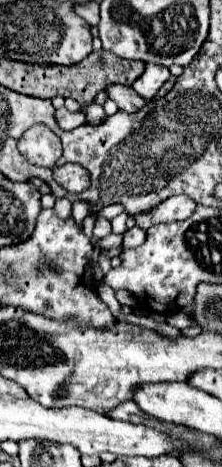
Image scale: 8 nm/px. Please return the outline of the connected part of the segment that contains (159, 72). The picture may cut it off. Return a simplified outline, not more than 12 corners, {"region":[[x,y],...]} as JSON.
{"region":[[148,64],[132,88],[152,100],[170,78],[166,66]]}

